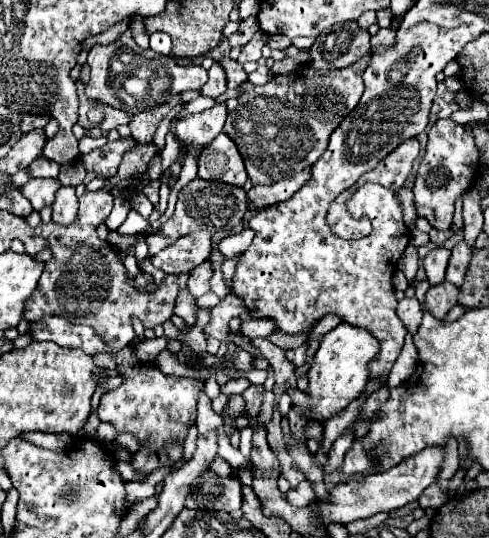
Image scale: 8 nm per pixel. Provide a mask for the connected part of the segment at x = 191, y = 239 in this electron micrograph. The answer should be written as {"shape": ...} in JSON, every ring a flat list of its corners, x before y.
{"shape":[[209,233,185,235,169,249,163,249,161,253,157,253,151,259,151,263,165,273,173,273,173,275,189,273,193,267,207,261,209,247,211,247]]}

